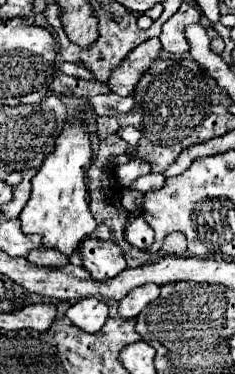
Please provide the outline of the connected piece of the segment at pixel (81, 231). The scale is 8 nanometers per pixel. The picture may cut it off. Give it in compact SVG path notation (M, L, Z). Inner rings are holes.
M75 112L67 118L65 128L55 142L55 150L45 156L37 174L31 178L31 196L19 214L23 232L37 232L45 238L43 246L65 250L69 256L73 254L75 246L97 226L87 202L85 184L85 172L91 166L91 158L91 132L85 124L85 114Z

